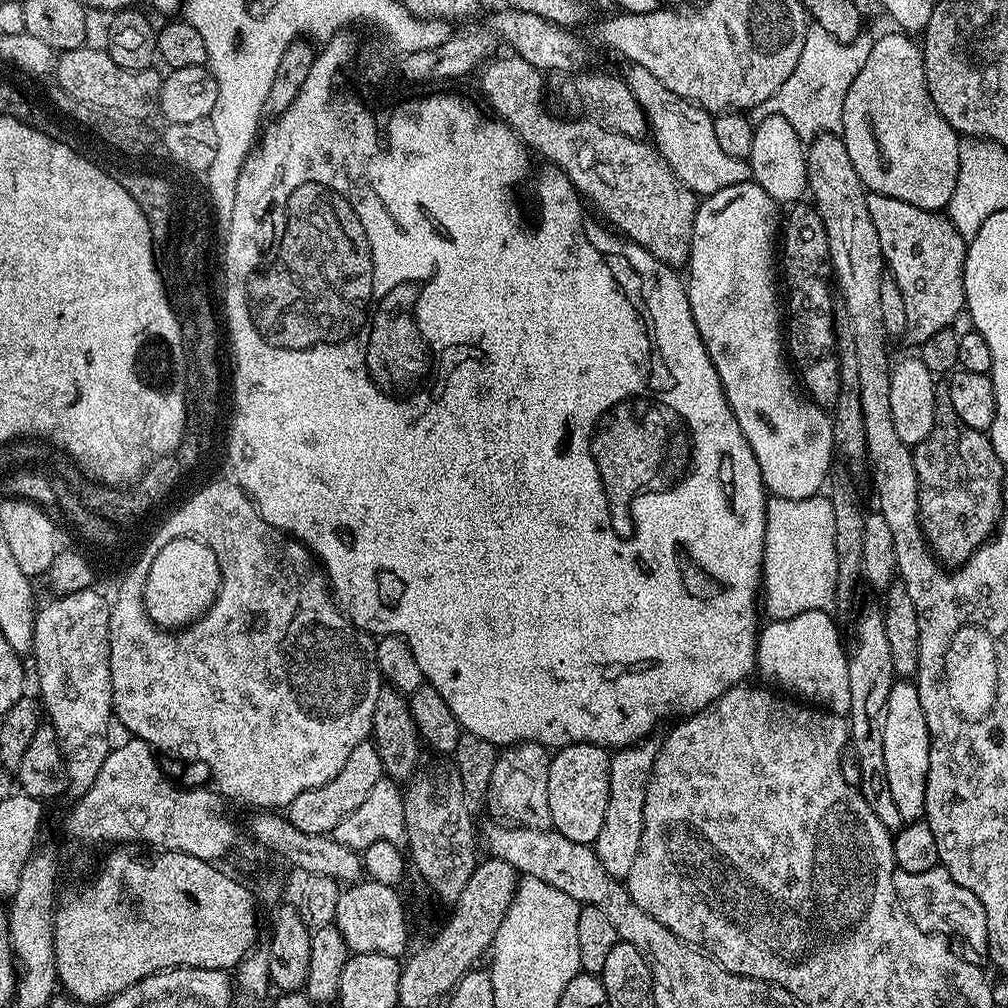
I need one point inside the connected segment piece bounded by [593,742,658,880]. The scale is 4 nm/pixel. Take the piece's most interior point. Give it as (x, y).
(620, 838)

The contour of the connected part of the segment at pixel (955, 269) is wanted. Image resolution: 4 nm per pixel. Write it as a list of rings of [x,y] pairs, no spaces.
[[[868,193],[870,218],[874,218],[874,226],[878,230],[878,242],[882,246],[882,254],[887,271],[898,282],[898,290],[902,290],[902,298],[906,298],[906,318],[908,319],[907,339],[919,342],[930,338],[930,334],[938,334],[938,330],[949,327],[955,315],[964,307],[964,254],[966,241],[958,230],[948,221],[943,211],[931,212],[918,206],[910,206],[910,202],[902,202],[898,198],[890,198],[886,194]]]

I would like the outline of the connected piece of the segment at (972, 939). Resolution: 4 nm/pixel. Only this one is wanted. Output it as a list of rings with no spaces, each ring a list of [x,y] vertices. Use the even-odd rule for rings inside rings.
[[[937,866],[922,873],[906,873],[895,871],[894,890],[900,899],[900,905],[906,914],[924,932],[935,932],[945,938],[957,936],[965,940],[974,951],[983,953],[988,947],[988,927],[986,926],[986,910],[982,902],[966,886],[958,886],[954,878],[950,878],[943,866]]]

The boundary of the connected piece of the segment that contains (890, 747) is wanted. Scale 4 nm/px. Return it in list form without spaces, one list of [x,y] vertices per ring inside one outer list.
[[[908,678],[897,679],[890,690],[890,698],[886,698],[886,726],[882,730],[882,746],[886,753],[886,782],[890,782],[890,794],[894,798],[894,803],[898,806],[898,814],[906,821],[917,821],[924,815],[926,806],[926,774],[930,770],[930,730],[926,726],[926,714],[922,714],[922,698],[918,698],[918,690],[915,683]]]

